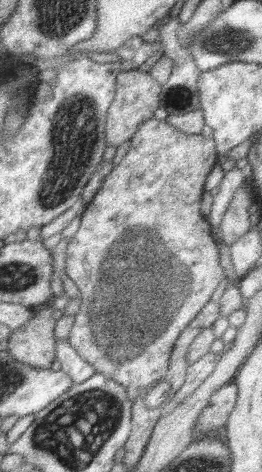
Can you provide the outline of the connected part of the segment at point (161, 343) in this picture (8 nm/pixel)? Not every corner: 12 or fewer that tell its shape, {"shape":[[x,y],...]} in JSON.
{"shape":[[144,121],[66,247],[68,345],[128,391],[224,279],[214,139]]}

